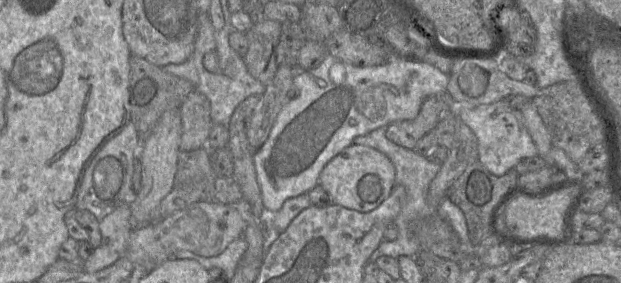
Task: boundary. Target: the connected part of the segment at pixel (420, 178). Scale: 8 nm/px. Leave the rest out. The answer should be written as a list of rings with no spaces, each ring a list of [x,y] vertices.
[[[379,127],[368,134],[357,136],[354,138],[352,144],[368,146],[385,154],[395,167],[396,184],[403,185],[406,189],[405,202],[394,220],[398,227],[397,238],[392,241],[384,239],[371,254],[369,262],[375,262],[377,258],[384,255],[393,258],[399,258],[400,256],[415,258],[421,249],[419,243],[412,237],[412,223],[432,214],[438,214],[438,204],[430,203],[428,190],[431,181],[437,175],[442,164],[432,163],[428,161],[426,156],[417,153],[415,150],[406,149],[393,143],[386,137],[386,127]]]

